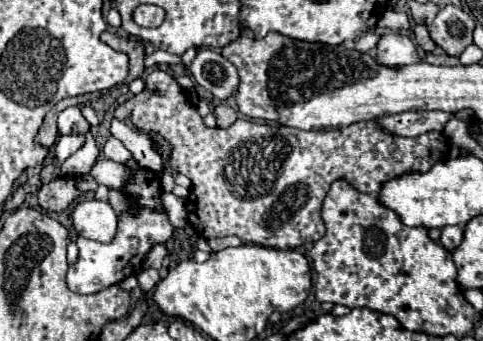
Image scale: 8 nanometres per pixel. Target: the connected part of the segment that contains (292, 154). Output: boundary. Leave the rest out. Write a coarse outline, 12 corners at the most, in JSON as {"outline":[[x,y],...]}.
{"outline":[[155,69],[123,103],[171,143],[203,239],[281,249],[325,235],[321,203],[449,159],[443,131],[375,121],[207,127]]}

